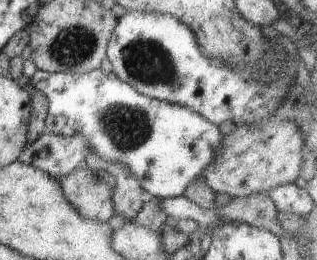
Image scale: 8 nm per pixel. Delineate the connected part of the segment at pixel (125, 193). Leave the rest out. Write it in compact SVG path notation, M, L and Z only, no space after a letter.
M95 153L87 154L83 166L93 170L105 170L115 178L113 212L125 222L132 222L147 200L147 193L139 184L139 180L121 162L109 162Z

